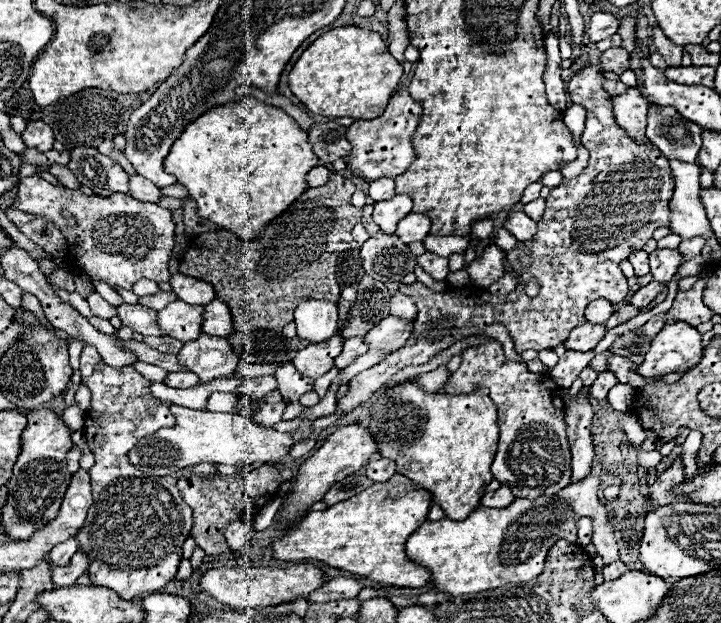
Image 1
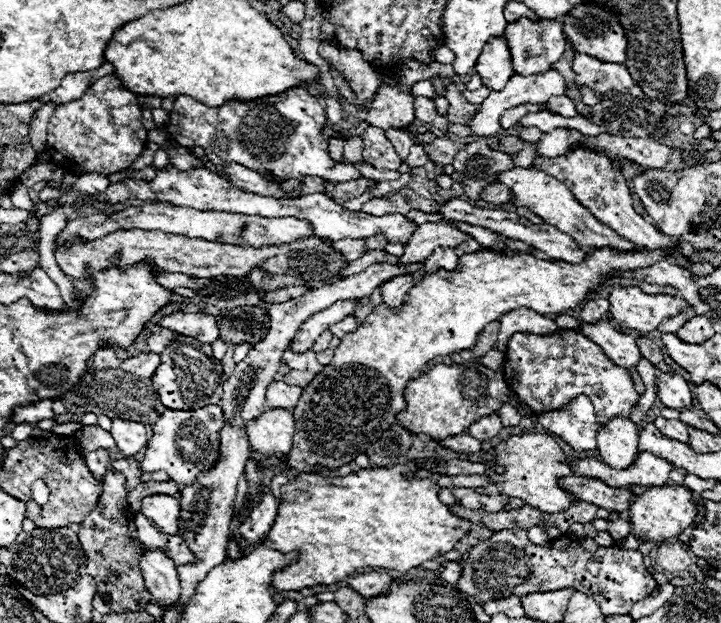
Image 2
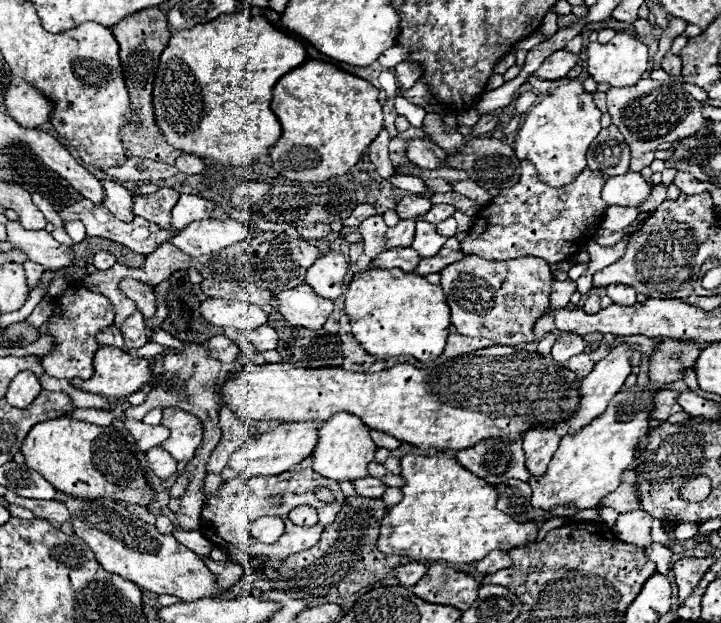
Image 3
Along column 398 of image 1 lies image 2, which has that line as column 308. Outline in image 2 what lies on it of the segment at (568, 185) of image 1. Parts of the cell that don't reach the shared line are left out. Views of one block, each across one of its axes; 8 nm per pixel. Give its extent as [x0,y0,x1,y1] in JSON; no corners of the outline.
[284,346,324,374]

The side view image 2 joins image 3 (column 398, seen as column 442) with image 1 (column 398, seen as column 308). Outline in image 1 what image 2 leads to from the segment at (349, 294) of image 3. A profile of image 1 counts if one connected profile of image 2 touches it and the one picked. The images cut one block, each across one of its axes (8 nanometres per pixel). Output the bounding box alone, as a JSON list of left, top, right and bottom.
[368,380,500,520]

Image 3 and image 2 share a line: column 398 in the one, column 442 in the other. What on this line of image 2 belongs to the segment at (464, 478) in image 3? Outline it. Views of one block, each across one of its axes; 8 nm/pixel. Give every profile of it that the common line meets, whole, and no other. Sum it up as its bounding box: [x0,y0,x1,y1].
[262,460,472,590]

